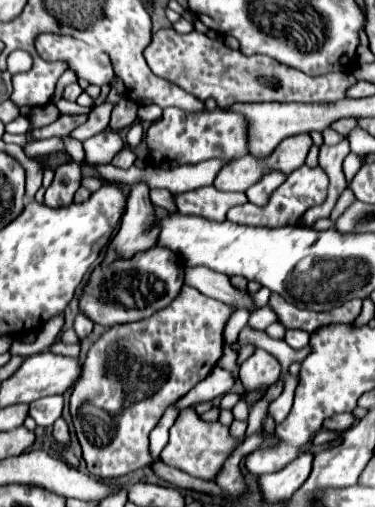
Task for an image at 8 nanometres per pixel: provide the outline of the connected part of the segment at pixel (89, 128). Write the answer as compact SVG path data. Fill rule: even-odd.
M105 103L100 106L94 106L88 115L87 121L76 131L72 131L72 137L78 141L84 141L100 131L104 131L109 125L112 109L115 104Z

